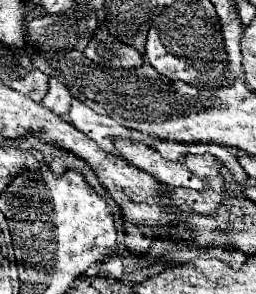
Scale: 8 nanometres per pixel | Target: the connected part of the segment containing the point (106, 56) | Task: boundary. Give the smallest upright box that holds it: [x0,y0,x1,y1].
[83,23,143,67]

